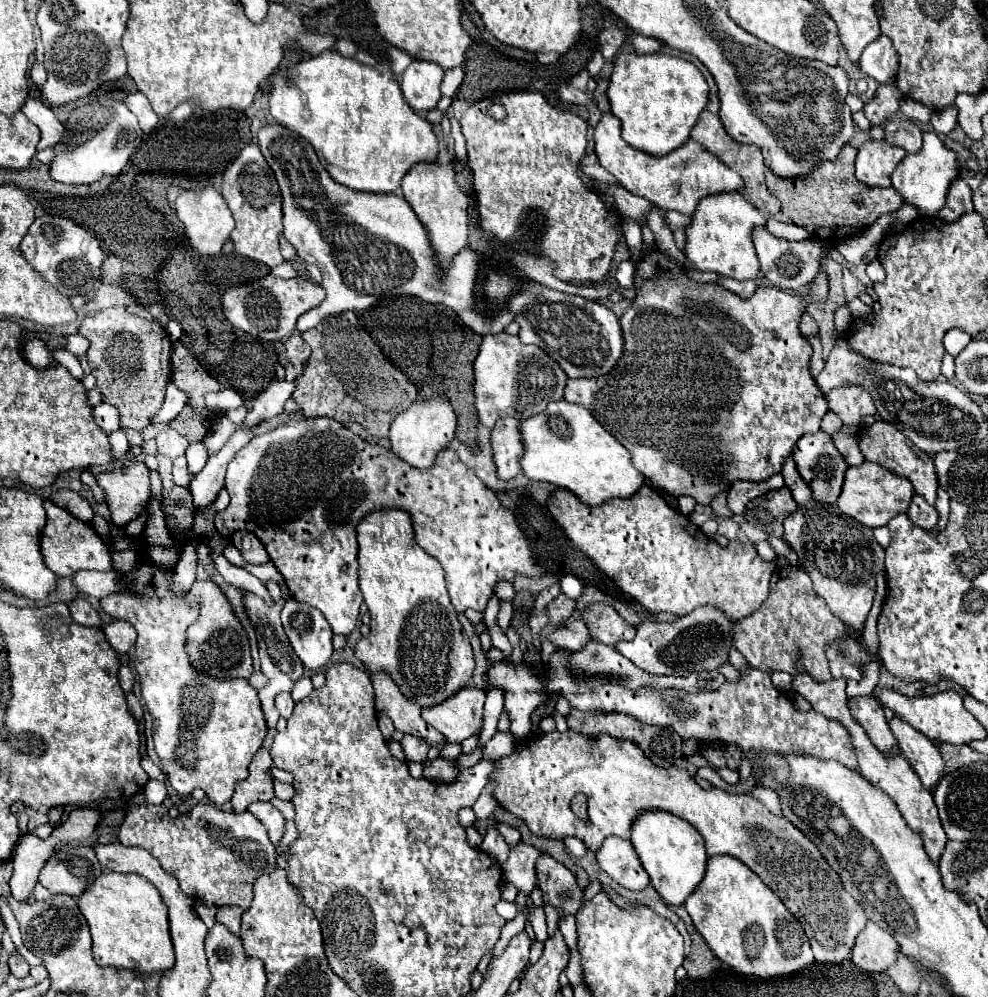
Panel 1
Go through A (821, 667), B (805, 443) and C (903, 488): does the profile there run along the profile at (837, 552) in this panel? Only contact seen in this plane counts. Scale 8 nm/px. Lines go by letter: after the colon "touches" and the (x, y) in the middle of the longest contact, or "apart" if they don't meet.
A: touches (822, 599)
B: touches (822, 501)
C: touches (852, 517)

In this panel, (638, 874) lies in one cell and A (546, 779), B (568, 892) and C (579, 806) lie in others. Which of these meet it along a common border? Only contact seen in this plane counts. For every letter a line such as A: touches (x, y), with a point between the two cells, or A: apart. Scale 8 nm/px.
A: touches (610, 836)
B: apart
C: apart

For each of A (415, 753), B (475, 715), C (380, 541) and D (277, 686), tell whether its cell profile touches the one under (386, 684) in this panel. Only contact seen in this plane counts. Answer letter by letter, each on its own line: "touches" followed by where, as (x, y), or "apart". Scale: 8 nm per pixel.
A: touches (419, 737)
B: touches (431, 725)
C: touches (397, 685)
D: apart

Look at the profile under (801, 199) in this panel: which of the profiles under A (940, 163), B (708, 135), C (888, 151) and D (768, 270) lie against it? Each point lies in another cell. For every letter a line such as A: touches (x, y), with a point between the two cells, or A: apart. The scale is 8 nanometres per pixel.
A: touches (899, 193)
B: touches (771, 191)
C: touches (864, 182)
D: touches (824, 240)

